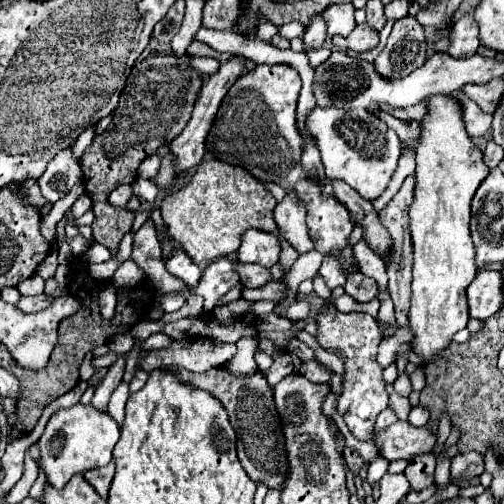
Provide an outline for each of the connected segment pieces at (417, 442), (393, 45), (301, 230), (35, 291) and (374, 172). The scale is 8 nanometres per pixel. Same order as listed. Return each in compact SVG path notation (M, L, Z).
M397 421L389 425L385 433L379 433L381 453L387 461L409 459L419 453L429 453L437 435L425 427L413 427L409 421Z
M407 15L395 21L389 41L375 59L375 69L385 77L401 77L421 67L427 59L427 39L423 25Z
M287 191L281 203L275 207L275 223L281 233L299 253L307 253L313 249L313 241L309 239L307 225L305 225L305 205L295 191Z
M33 275L17 285L19 293L23 293L23 295L39 295L43 291L43 287L45 287L45 281L39 275Z
M315 107L307 117L307 129L317 139L325 175L329 179L343 179L363 199L375 201L389 185L391 175L397 169L401 153L401 141L393 129L389 129L377 115L365 113L365 109L321 109Z

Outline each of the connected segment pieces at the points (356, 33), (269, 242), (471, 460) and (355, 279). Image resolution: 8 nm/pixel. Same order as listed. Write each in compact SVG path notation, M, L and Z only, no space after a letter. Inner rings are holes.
M361 23L361 25L357 25L351 31L351 35L347 35L347 37L341 37L341 35L333 37L333 43L341 51L345 51L345 49L367 51L367 49L373 49L379 43L379 33L373 27L369 27L367 23Z
M247 229L241 237L237 257L241 263L259 263L263 267L273 267L279 259L279 241L273 233Z
M459 453L451 459L451 477L453 479L473 479L483 473L483 457L479 453Z
M349 269L349 281L345 283L345 293L355 297L359 303L371 301L377 297L377 281L369 279L367 275Z

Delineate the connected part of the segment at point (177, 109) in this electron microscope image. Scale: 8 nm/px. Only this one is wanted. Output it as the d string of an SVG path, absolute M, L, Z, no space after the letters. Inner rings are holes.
M151 55L143 59L141 63L135 63L125 89L121 93L119 107L113 113L111 125L95 137L93 145L85 149L81 157L81 169L83 169L83 181L85 191L93 199L93 213L95 221L91 225L95 241L111 249L111 253L117 253L117 245L121 237L131 229L133 223L133 211L129 209L115 209L107 203L107 195L123 185L131 183L135 179L135 171L139 163L157 153L159 147L169 145L187 125L191 119L191 111L195 105L195 99L201 89L201 75L187 63L187 55L173 57L173 55Z

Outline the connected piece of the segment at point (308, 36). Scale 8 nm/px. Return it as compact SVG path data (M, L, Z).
M313 17L313 21L305 29L303 43L307 49L319 49L323 41L325 41L325 21L321 21L321 17Z

